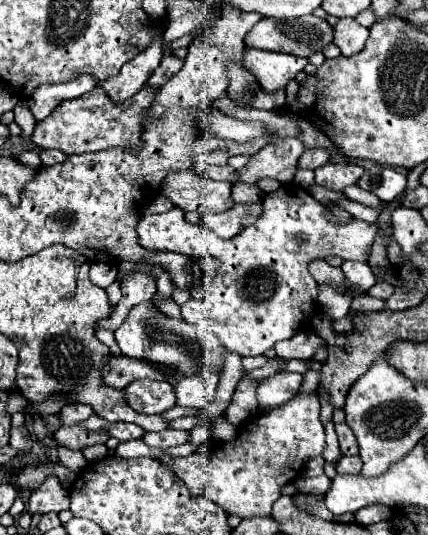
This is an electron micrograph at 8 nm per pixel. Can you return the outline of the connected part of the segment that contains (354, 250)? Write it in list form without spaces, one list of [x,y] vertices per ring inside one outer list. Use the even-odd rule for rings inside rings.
[[[286,183],[280,189],[268,193],[262,205],[264,205],[264,211],[258,217],[258,221],[228,241],[220,241],[204,225],[190,225],[184,219],[184,211],[178,207],[162,215],[142,215],[138,223],[138,237],[140,237],[142,247],[148,247],[148,249],[158,247],[162,251],[166,249],[166,251],[184,253],[190,257],[192,255],[194,257],[218,257],[222,261],[218,275],[214,277],[210,285],[206,285],[208,299],[212,299],[210,323],[212,323],[214,335],[222,341],[222,345],[230,351],[240,353],[242,357],[262,355],[264,351],[272,349],[278,341],[290,339],[308,317],[318,313],[318,307],[320,307],[318,285],[308,271],[310,261],[330,257],[330,255],[340,255],[342,259],[352,259],[352,261],[366,261],[374,233],[376,233],[374,225],[364,223],[360,219],[348,223],[346,227],[332,225],[324,205],[318,203],[306,189],[294,183]]]

